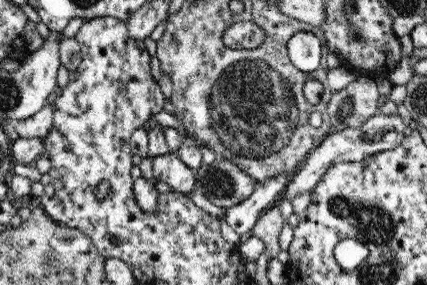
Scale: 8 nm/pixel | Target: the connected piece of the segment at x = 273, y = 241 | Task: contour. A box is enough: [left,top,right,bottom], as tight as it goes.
[251,205,284,261]

